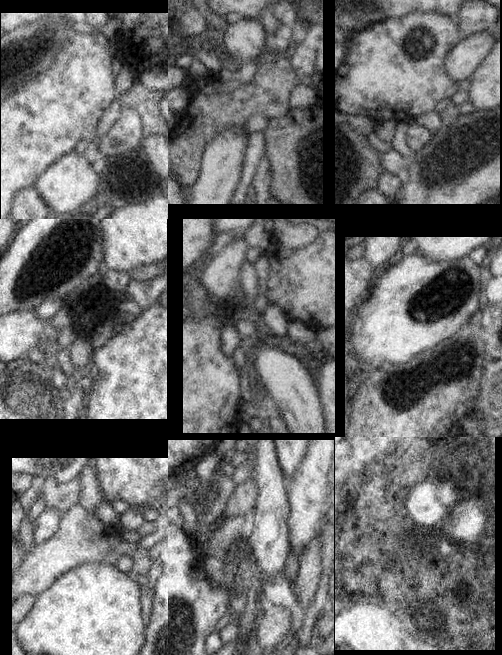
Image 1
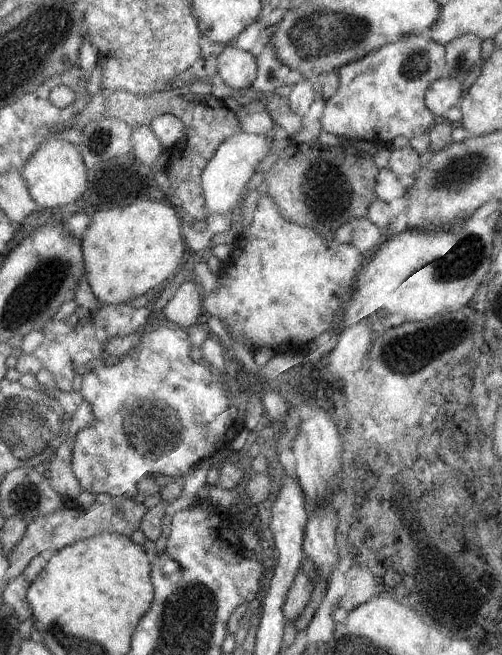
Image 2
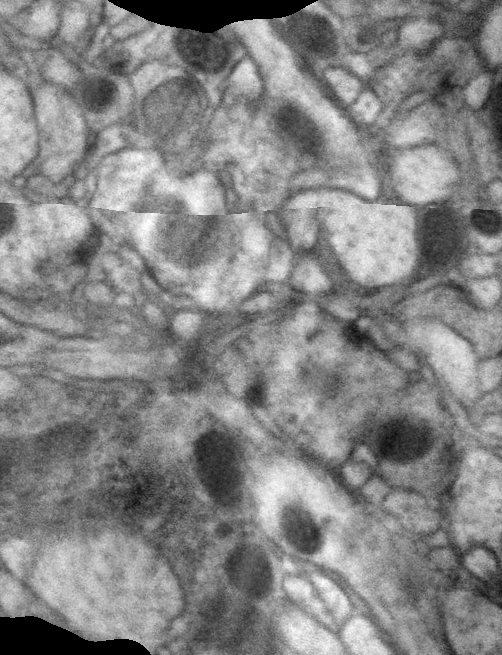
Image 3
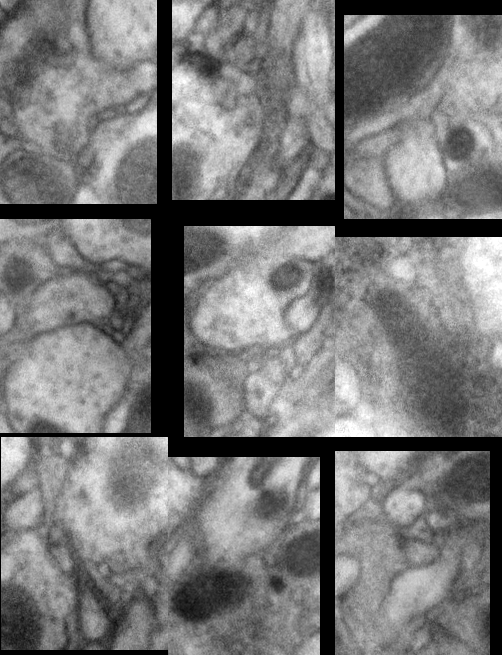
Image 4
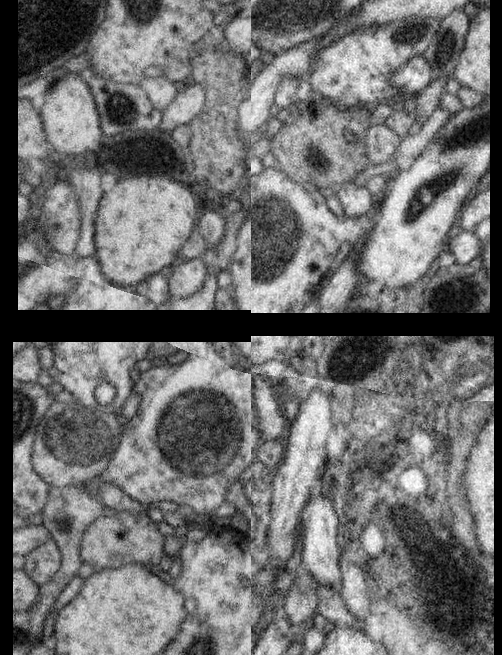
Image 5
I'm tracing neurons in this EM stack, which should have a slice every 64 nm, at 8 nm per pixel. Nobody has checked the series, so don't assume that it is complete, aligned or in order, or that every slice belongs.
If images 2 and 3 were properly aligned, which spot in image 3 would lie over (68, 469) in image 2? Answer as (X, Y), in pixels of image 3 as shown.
(127, 145)

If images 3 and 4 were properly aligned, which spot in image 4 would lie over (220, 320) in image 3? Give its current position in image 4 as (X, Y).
(84, 591)

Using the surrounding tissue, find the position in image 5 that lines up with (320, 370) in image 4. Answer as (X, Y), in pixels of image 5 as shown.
(441, 126)

